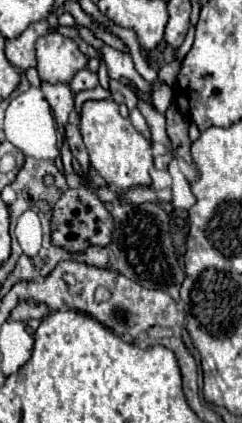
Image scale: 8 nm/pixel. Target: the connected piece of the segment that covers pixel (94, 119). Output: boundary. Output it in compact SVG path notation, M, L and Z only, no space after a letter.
M88 100L80 110L80 134L90 156L92 168L118 192L124 192L132 186L150 186L150 166L152 166L152 148L150 142L132 126L130 118L122 118L118 104L108 100Z

